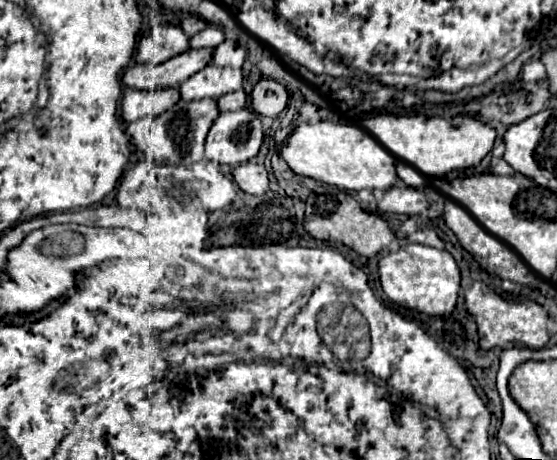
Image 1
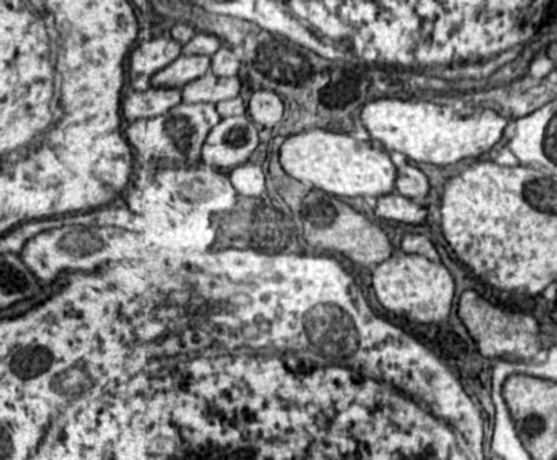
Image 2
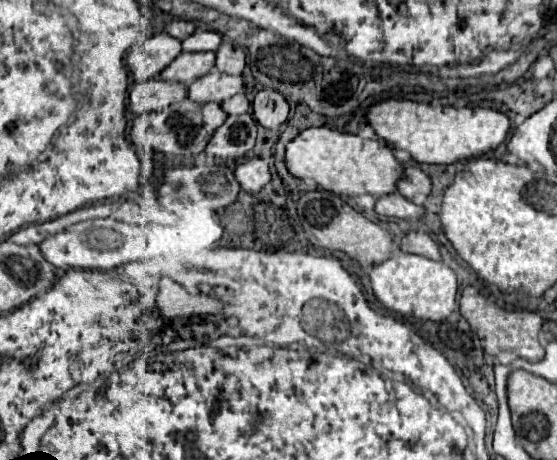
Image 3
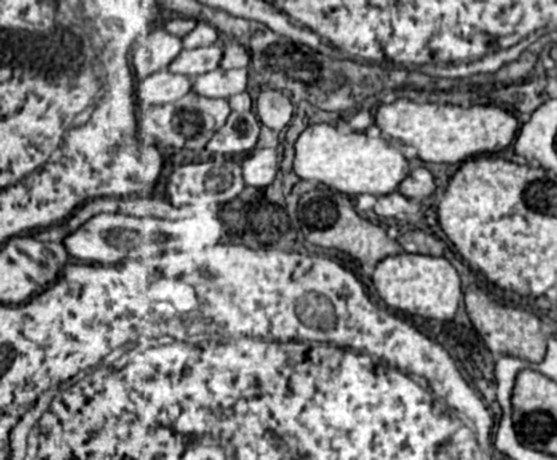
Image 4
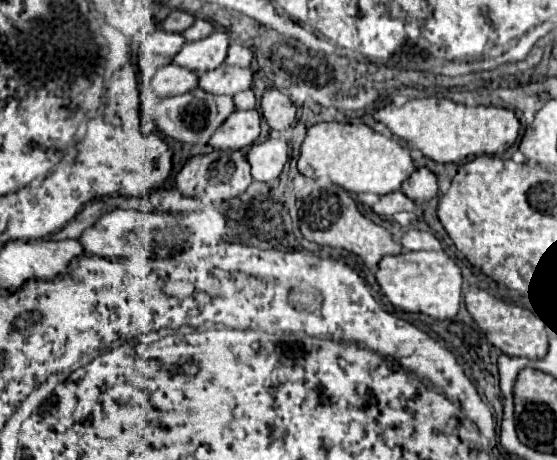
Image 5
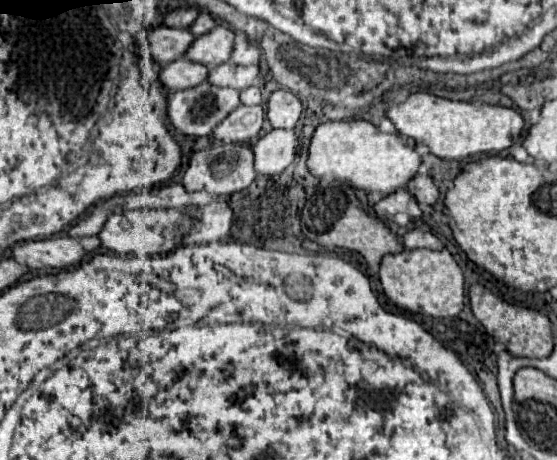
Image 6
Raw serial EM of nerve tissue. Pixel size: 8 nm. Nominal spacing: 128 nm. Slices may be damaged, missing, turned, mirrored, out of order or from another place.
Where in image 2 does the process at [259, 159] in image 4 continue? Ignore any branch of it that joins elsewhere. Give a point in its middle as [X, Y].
[249, 180]

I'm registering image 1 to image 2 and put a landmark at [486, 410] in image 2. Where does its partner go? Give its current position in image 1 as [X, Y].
[495, 398]

